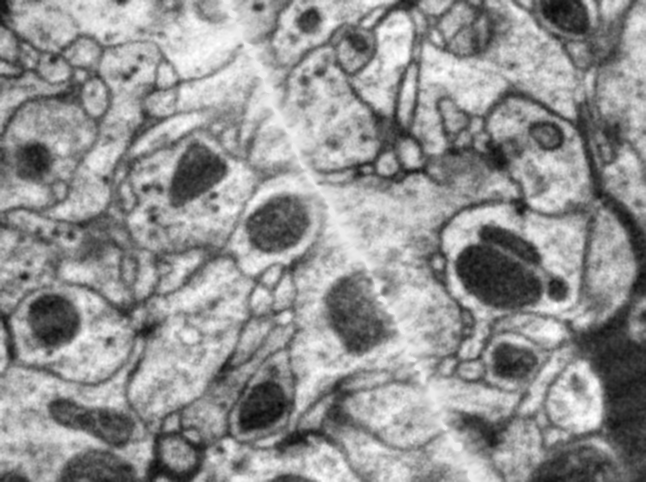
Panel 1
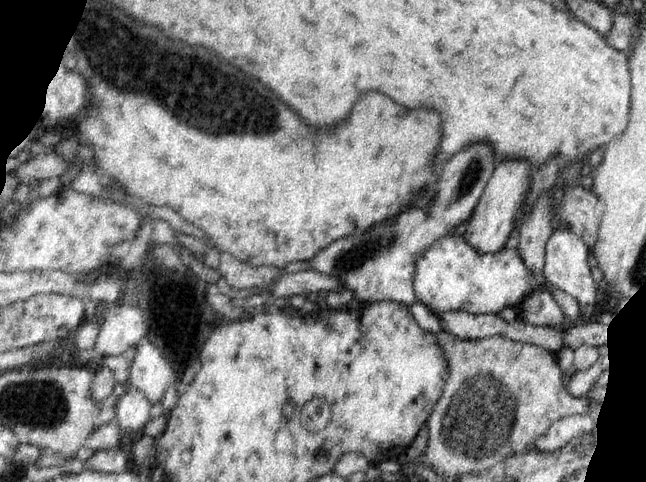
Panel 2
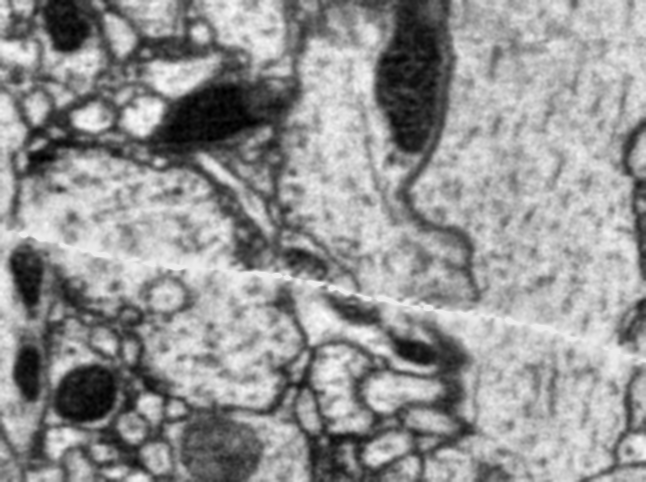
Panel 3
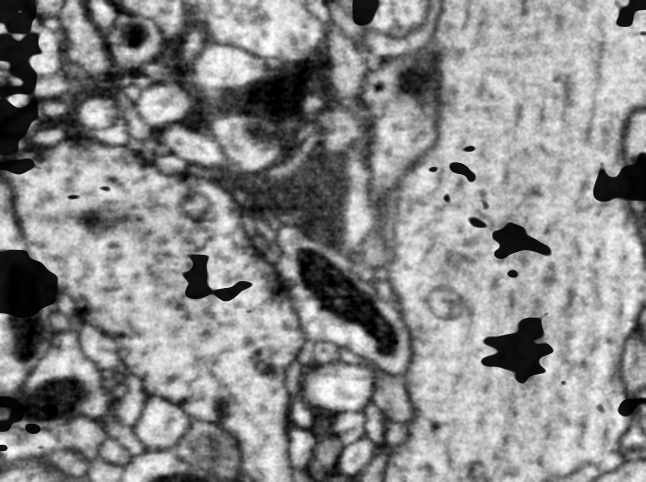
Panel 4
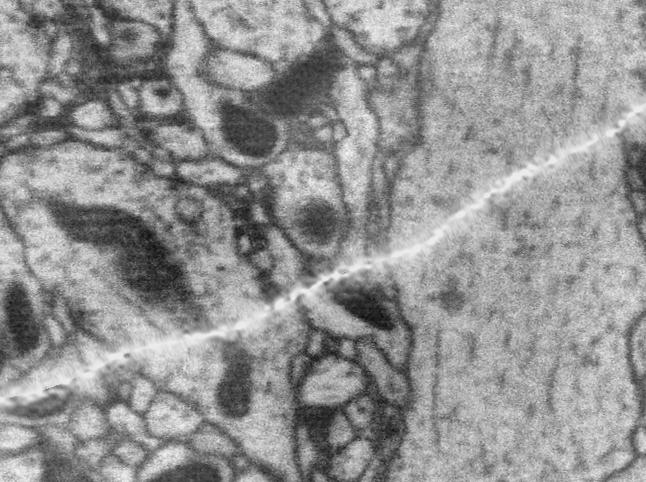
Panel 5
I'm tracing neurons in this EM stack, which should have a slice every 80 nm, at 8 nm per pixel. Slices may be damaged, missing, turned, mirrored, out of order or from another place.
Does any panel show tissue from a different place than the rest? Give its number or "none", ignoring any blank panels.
1

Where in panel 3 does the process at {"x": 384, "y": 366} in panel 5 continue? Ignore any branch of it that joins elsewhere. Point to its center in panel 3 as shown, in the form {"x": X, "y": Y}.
{"x": 432, "y": 421}

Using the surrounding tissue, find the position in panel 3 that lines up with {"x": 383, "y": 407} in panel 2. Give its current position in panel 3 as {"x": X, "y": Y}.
{"x": 196, "y": 356}

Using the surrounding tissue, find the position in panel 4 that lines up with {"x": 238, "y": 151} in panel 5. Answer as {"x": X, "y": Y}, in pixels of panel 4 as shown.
{"x": 245, "y": 148}

